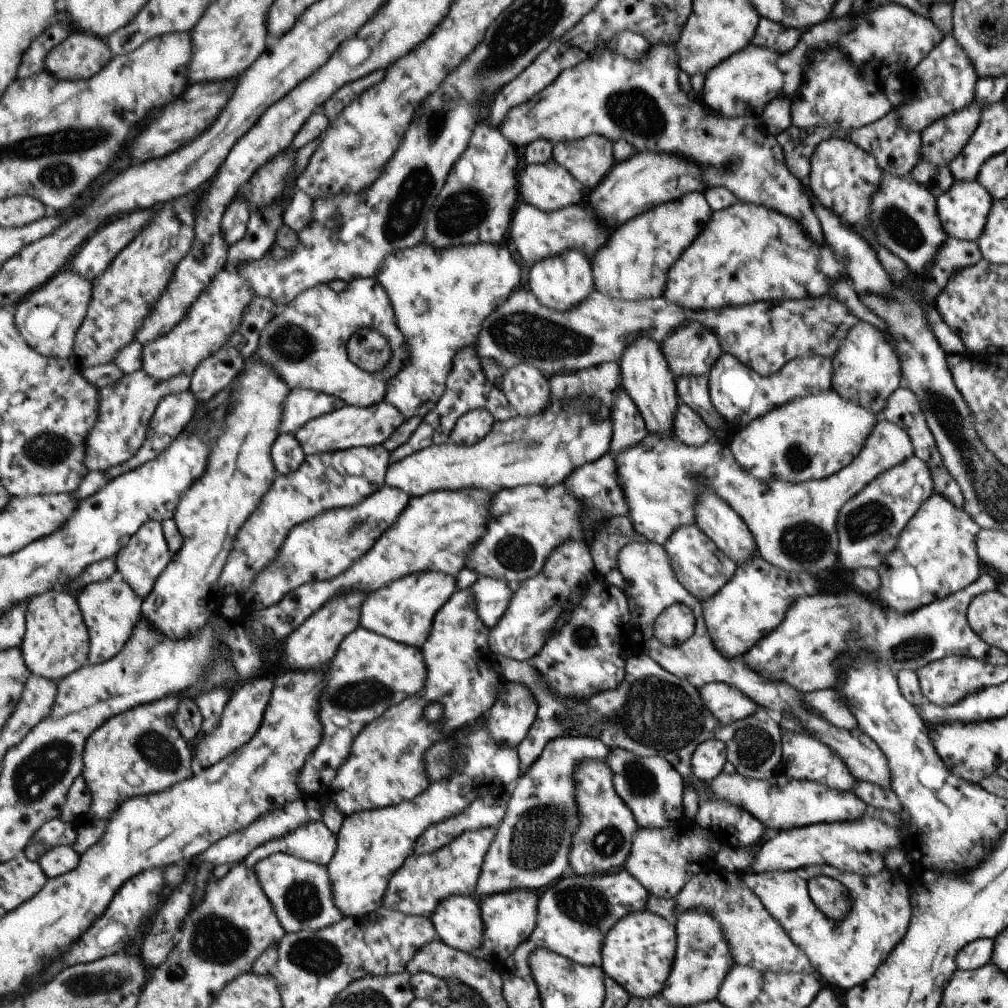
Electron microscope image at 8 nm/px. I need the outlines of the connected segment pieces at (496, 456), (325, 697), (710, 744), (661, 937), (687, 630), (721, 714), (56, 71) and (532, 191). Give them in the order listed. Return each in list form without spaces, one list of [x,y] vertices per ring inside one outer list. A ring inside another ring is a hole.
[[[613,362],[602,363],[589,368],[589,370],[575,371],[573,373],[565,373],[564,375],[555,375],[551,379],[552,399],[550,407],[541,415],[534,417],[521,417],[516,415],[511,417],[509,420],[498,421],[497,424],[495,424],[494,431],[492,431],[490,435],[488,435],[484,440],[481,440],[478,444],[473,444],[472,446],[448,442],[441,445],[435,444],[434,446],[429,446],[420,452],[415,452],[415,454],[409,456],[409,458],[405,458],[405,460],[401,460],[401,462],[395,462],[395,464],[391,464],[386,475],[386,485],[391,486],[391,488],[405,490],[405,492],[413,498],[425,496],[427,494],[431,494],[431,492],[439,492],[439,490],[465,490],[465,488],[479,488],[479,490],[485,490],[485,492],[495,495],[504,489],[518,488],[519,486],[524,485],[551,487],[565,483],[580,467],[583,467],[585,464],[595,462],[597,458],[602,458],[603,454],[607,454],[607,450],[610,450],[609,436],[613,436],[612,422],[609,422],[609,418],[601,418],[601,420],[595,424],[595,394],[599,394],[597,398],[601,398],[603,402],[607,402],[607,404],[601,404],[601,406],[605,406],[605,408],[612,408],[612,403],[615,400],[615,390],[621,386],[621,382],[621,368],[617,363]]]
[[[360,627],[343,640],[327,670],[327,686],[321,694],[323,740],[306,761],[301,774],[301,788],[307,799],[331,789],[339,768],[349,760],[355,738],[371,722],[378,720],[391,706],[425,690],[427,664],[421,649],[401,644],[377,632]]]
[[[712,738],[697,744],[690,757],[689,772],[701,780],[709,783],[718,776],[726,763],[725,744],[721,740]]]
[[[637,910],[621,916],[603,936],[601,971],[626,990],[628,997],[650,999],[657,996],[671,971],[675,955],[675,932],[672,922],[649,910]]]
[[[675,604],[663,610],[652,625],[653,637],[668,648],[679,647],[693,632],[693,614],[683,604]]]
[[[712,682],[698,689],[703,706],[716,719],[719,726],[727,726],[755,712],[755,702],[741,694],[737,688],[723,682]]]
[[[71,34],[46,58],[46,70],[58,79],[90,79],[115,58],[110,44],[95,34]]]
[[[552,158],[543,164],[525,165],[519,175],[519,190],[527,203],[545,212],[581,204],[583,192],[574,174]]]

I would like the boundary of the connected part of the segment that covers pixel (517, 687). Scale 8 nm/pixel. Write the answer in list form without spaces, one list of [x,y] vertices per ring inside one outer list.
[[[505,681],[502,685],[502,692],[487,718],[487,728],[499,744],[518,748],[538,720],[539,704],[523,684]]]

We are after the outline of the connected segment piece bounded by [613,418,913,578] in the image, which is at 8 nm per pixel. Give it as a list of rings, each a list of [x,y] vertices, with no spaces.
[[[879,418],[864,441],[860,452],[836,474],[828,478],[805,483],[786,481],[763,482],[748,474],[735,462],[727,441],[711,439],[699,447],[686,446],[674,436],[655,437],[647,434],[637,446],[630,447],[613,455],[616,465],[616,478],[628,505],[628,519],[632,530],[642,535],[647,541],[661,546],[667,543],[671,534],[680,527],[694,525],[694,507],[698,498],[698,489],[708,489],[723,500],[743,520],[756,545],[757,556],[765,563],[784,572],[804,573],[812,578],[828,575],[838,559],[838,537],[836,519],[841,506],[855,497],[871,480],[884,471],[913,456],[909,436],[895,424]]]

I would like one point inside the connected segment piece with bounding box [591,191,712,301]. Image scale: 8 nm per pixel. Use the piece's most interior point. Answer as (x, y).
(633, 265)

